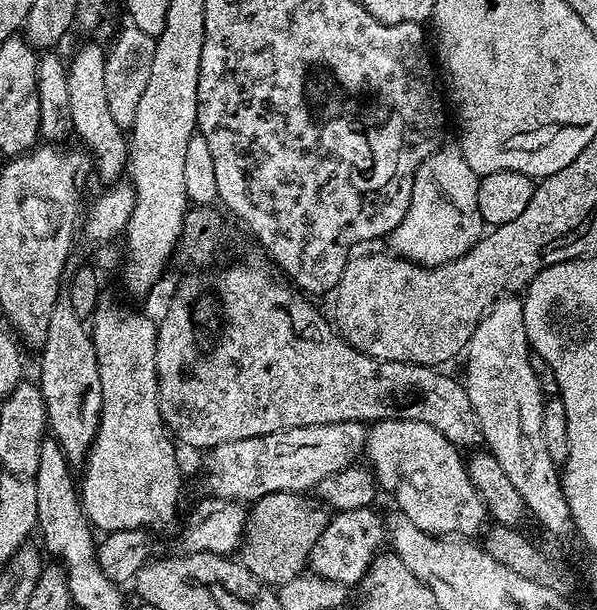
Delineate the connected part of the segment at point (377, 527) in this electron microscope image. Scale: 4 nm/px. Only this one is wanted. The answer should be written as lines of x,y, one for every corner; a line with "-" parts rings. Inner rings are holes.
367,507
335,512
324,527
323,534
316,540
316,545
312,547
308,564
309,572
347,587
357,586
370,570
370,564
374,562
374,558
383,552
384,542
387,540
383,514
381,512
378,514
376,510
377,508

